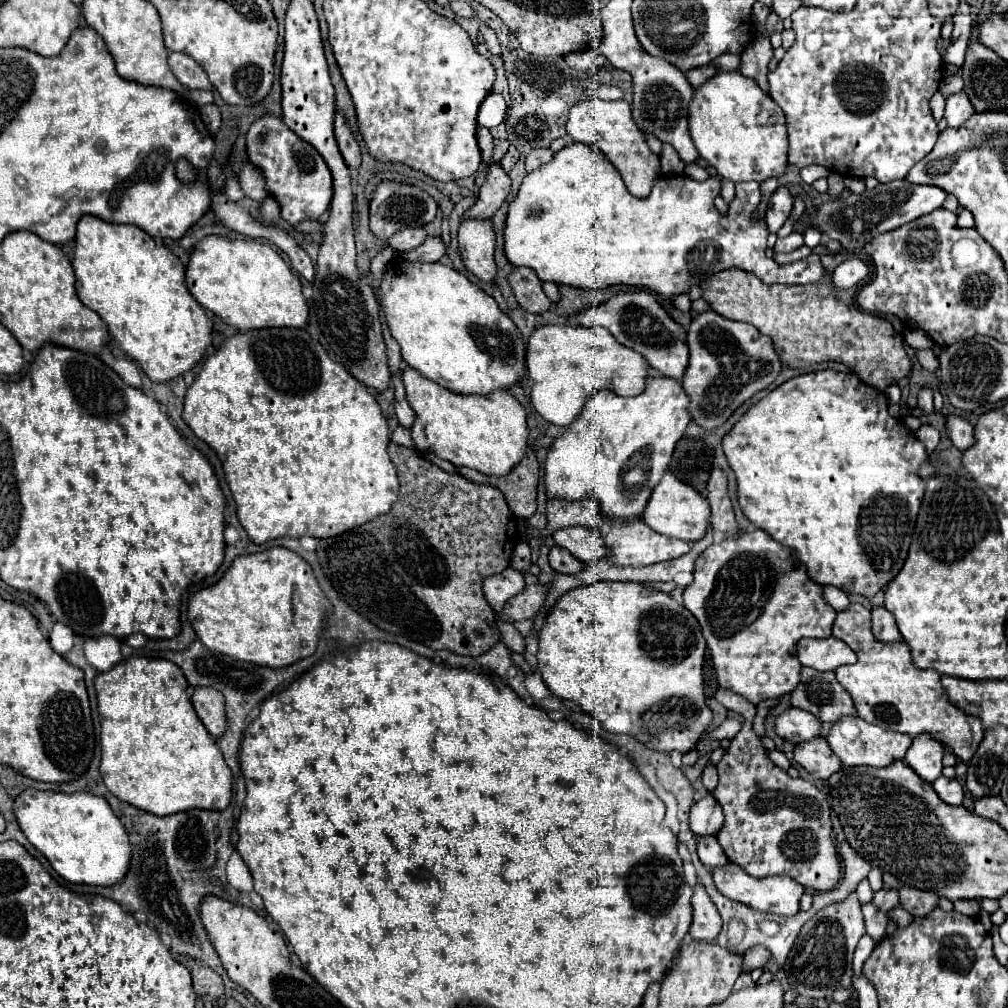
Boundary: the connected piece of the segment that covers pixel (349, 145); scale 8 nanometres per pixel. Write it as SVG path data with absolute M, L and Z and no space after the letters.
M336 113L334 133L336 133L338 149L340 149L346 165L352 167L352 169L358 169L360 167L360 147L358 147L358 141L354 139L354 135L352 135L352 131L350 131L342 113Z

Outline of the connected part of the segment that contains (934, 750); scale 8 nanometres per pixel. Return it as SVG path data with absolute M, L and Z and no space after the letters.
M930 735L914 737L910 751L906 753L906 763L928 783L936 781L942 775L942 755L944 745Z

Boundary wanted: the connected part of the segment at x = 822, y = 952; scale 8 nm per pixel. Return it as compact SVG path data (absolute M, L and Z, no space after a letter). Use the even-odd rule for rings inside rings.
M852 893L852 897L846 897L834 905L820 909L814 917L810 917L810 921L806 921L802 933L798 933L796 943L788 953L784 973L790 987L802 997L824 999L836 989L852 985L852 955L856 943L866 933L864 915L860 907L862 903L858 901L858 895Z

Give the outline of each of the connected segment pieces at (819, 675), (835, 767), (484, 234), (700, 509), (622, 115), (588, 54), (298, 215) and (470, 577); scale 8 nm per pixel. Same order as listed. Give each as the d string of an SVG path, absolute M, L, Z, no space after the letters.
M810 667L802 669L802 681L792 693L792 705L816 715L822 723L834 723L840 717L856 715L854 701L842 685L838 685L832 671L816 671Z
M824 737L800 743L794 751L794 761L800 763L812 777L822 781L828 781L832 773L842 769L842 761L838 761Z
M468 219L462 221L458 231L458 243L460 243L460 255L468 271L472 271L480 281L496 285L496 261L494 261L494 231L492 221L478 221Z
M668 471L668 473L664 473L662 481L654 489L642 519L644 519L646 525L650 525L654 531L658 531L662 535L694 543L694 541L700 541L706 535L706 527L708 527L708 519L710 519L710 505L708 505L706 497L702 493L698 493L690 485L678 481Z
M590 99L576 103L566 121L566 131L574 141L586 143L600 151L620 173L626 189L634 197L648 197L652 191L654 181L662 175L660 171L660 159L648 149L644 133L636 127L632 121L632 109L626 101L602 101L602 99Z
M590 49L590 51L582 51L582 53L570 53L570 55L566 55L566 63L572 69L586 71L596 63L598 55L600 55L600 49Z
M264 115L256 119L246 133L246 149L250 161L262 169L268 191L280 205L280 215L288 225L296 225L304 219L318 219L330 207L332 175L320 153L290 131L282 119Z
M396 443L388 445L388 453L398 469L400 499L390 513L380 515L374 521L338 537L320 539L320 565L342 599L380 629L408 637L430 649L446 649L458 655L478 657L500 641L496 613L484 597L482 581L502 573L504 567L510 565L512 551L520 541L516 517L510 513L504 495L496 487L478 485L460 475L450 475L416 451Z

